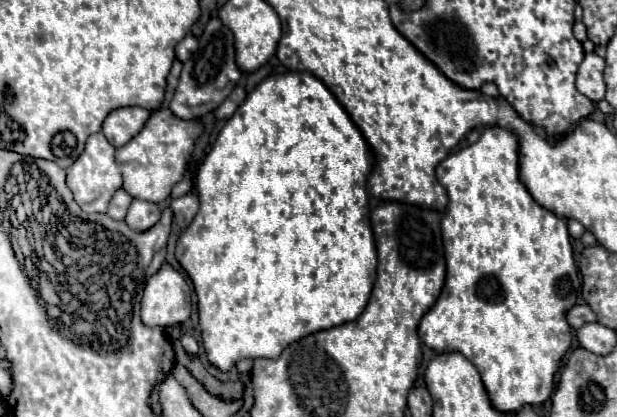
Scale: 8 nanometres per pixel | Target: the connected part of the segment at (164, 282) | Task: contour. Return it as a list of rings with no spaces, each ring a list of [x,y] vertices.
[[[163,263],[161,269],[149,277],[143,301],[141,319],[145,325],[161,325],[165,331],[175,323],[183,323],[191,313],[191,285],[171,265]]]

